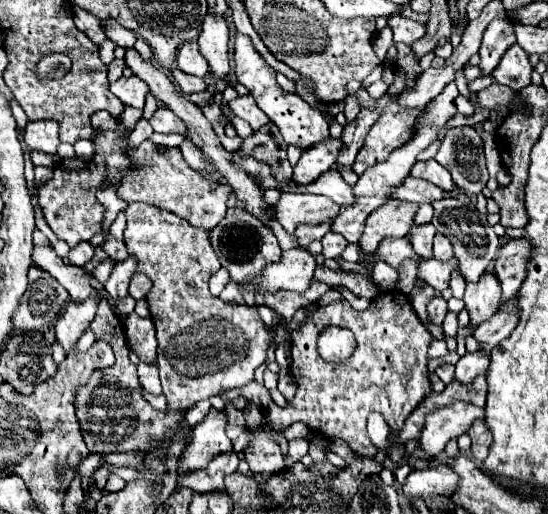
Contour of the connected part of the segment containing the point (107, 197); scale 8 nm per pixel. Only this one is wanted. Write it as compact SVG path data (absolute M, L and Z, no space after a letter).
M101 188L97 200L105 206L105 228L109 228L109 224L117 218L119 210L127 208L127 202L119 200L119 194L115 194L115 188Z

